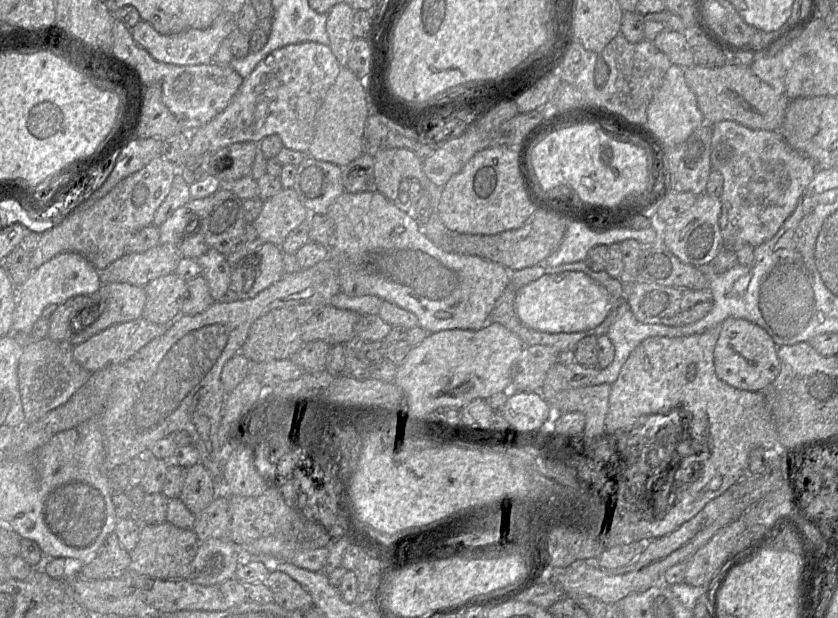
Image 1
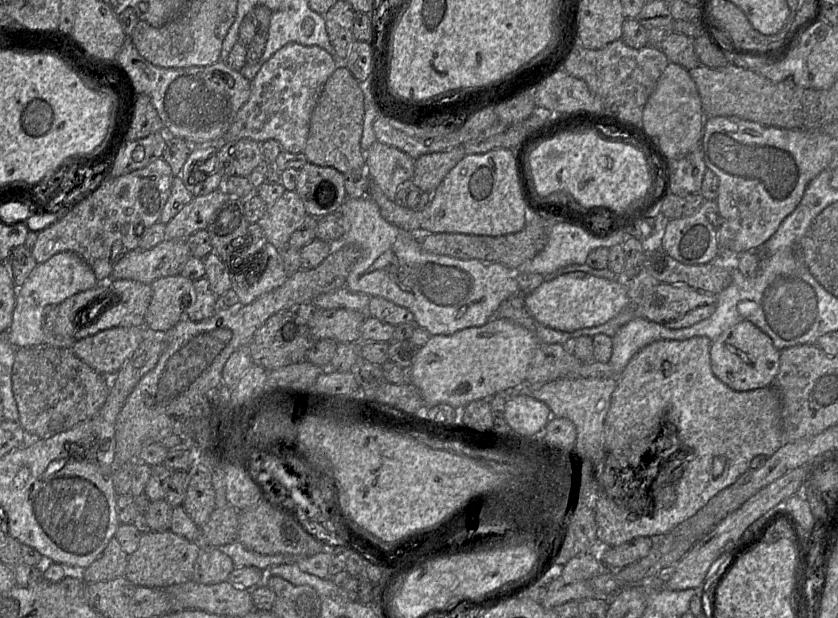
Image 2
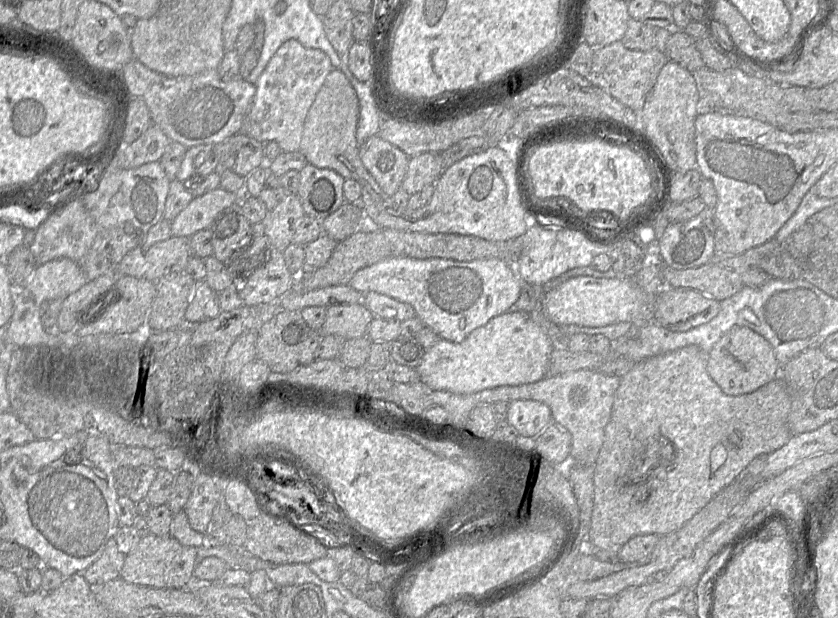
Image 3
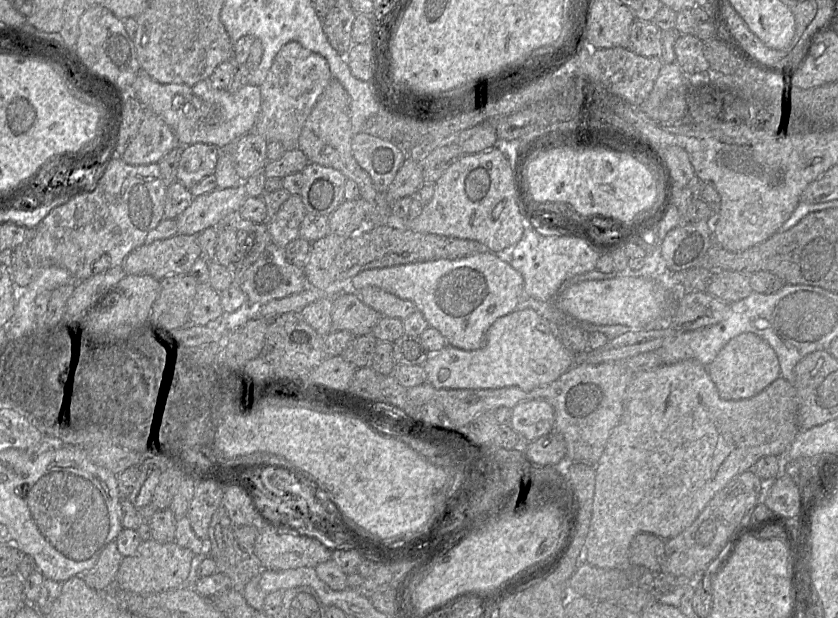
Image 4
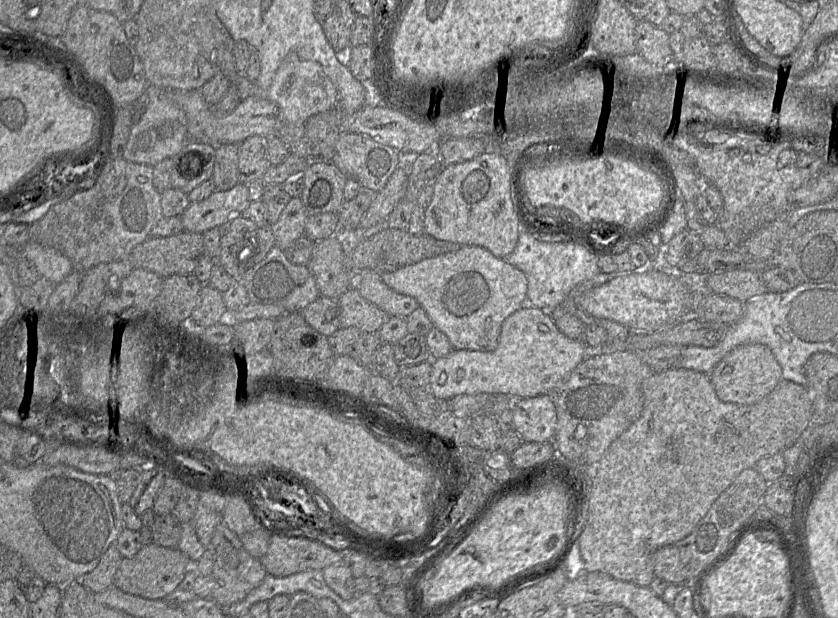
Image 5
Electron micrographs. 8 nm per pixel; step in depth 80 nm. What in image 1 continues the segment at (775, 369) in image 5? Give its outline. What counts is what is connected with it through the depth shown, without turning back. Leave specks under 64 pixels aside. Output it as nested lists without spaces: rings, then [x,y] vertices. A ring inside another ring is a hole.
[[[728,318],[719,326],[714,349],[717,376],[728,385],[746,391],[761,391],[772,383],[780,371],[778,346],[762,327],[745,319]]]

